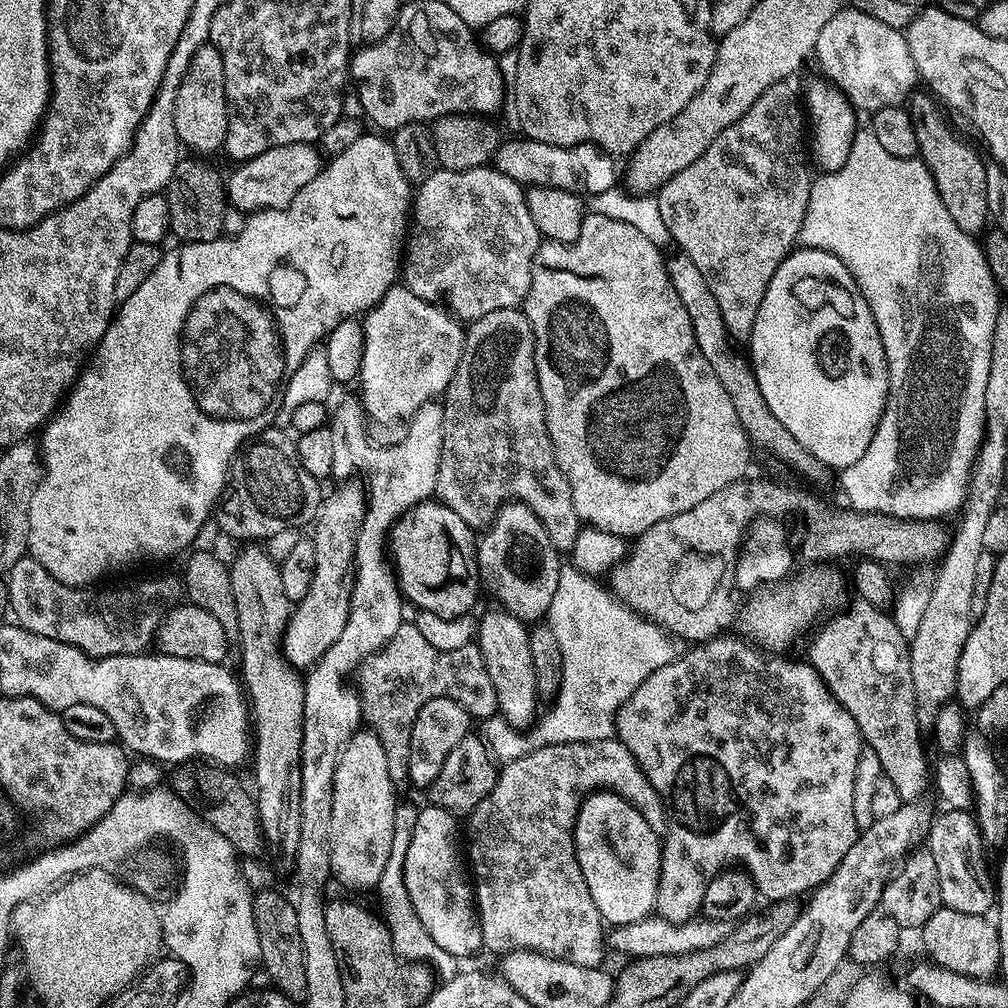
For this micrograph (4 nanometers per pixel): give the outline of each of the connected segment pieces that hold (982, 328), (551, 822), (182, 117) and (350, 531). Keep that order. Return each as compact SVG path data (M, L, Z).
M870 130L857 131L853 140L853 146L850 147L850 156L846 160L846 164L838 169L837 172L824 172L817 175L812 182L810 190L810 202L806 206L806 218L802 218L802 230L800 231L799 243L805 248L821 248L830 254L834 254L841 262L850 270L850 274L856 279L856 284L862 290L862 294L866 298L866 302L870 306L870 310L874 314L874 318L878 322L878 330L882 338L882 346L884 353L888 359L888 397L886 398L886 406L882 418L878 422L878 426L874 430L874 438L870 442L870 446L866 446L866 454L862 454L862 458L858 458L858 462L854 462L850 466L846 466L839 473L840 488L844 491L844 496L849 505L858 512L882 512L889 516L897 516L899 520L940 520L951 514L959 513L964 497L968 495L968 478L972 473L972 464L976 461L976 455L980 449L980 443L984 437L984 419L986 418L986 378L990 378L990 346L994 342L994 322L998 322L998 314L1000 313L1000 305L1002 303L1002 293L999 284L996 282L996 275L992 272L992 267L988 264L988 256L986 252L976 245L977 241L970 234L966 234L962 230L962 226L958 226L958 222L954 222L954 218L950 218L950 210L946 210L946 202L942 202L938 186L932 177L932 171L924 164L923 160L916 156L910 158L896 158L894 154L888 154L886 150L882 150L882 146L878 143L878 138L874 138L874 134Z
M619 738L542 746L522 758L507 761L499 769L494 790L490 790L490 794L486 794L486 798L482 798L467 817L466 860L474 881L474 907L485 949L503 954L525 948L553 956L556 960L574 962L583 968L598 968L605 963L606 924L600 919L594 898L590 898L572 841L572 828L576 825L581 800L601 790L618 794L635 806L656 836L662 838L668 832L668 811L664 799L650 784L650 778L646 778L634 754L626 750Z
M212 43L203 44L194 54L192 64L188 67L188 73L184 75L184 81L176 92L174 102L174 130L178 130L178 138L185 149L193 148L193 153L220 152L224 147L226 130L228 129L228 99L224 89L224 71L222 70L222 58Z
M344 482L337 492L327 493L326 499L321 503L319 513L314 521L316 533L310 536L314 546L314 582L310 582L310 590L306 590L306 598L302 598L293 607L292 614L288 618L288 624L284 627L284 638L282 641L282 651L285 660L297 670L311 669L316 661L321 660L338 642L342 634L342 629L346 627L348 621L348 606L350 604L350 594L352 593L352 580L350 577L354 572L356 562L356 539L358 530L362 526L362 518L366 507L366 492L363 487L356 484Z

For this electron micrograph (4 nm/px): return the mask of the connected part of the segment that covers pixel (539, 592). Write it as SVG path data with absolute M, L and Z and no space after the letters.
M509 502L496 511L496 519L488 525L476 545L476 562L485 585L492 587L503 611L525 622L540 622L547 617L554 590L558 590L561 553L556 551L546 526L538 522L538 514L530 506Z

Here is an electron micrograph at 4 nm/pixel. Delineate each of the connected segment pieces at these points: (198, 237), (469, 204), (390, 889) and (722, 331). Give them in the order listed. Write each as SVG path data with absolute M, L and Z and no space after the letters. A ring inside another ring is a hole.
M182 158L174 170L166 189L168 205L170 206L170 232L175 239L180 242L193 244L203 240L217 239L223 233L223 216L226 209L226 180L222 175L219 176L208 164L203 164L203 159L192 158L188 160Z
M485 166L483 168L468 170L448 170L441 167L430 178L419 181L418 187L414 192L414 199L410 209L410 231L406 236L406 247L402 253L402 284L409 288L418 298L431 300L433 302L443 301L445 305L461 321L471 322L490 314L494 310L503 308L514 308L523 305L530 290L530 278L532 277L532 263L534 254L540 249L542 237L538 226L534 226L534 218L530 218L530 206L526 206L524 197L525 189L519 182L502 174L495 166Z
M397 803L394 810L394 839L390 841L390 855L386 867L382 869L382 878L378 878L374 892L384 899L384 912L386 927L392 937L392 949L397 957L404 962L433 962L444 956L442 946L426 934L418 914L414 914L414 906L406 894L404 867L406 866L406 849L410 847L410 837L414 834L414 826L418 822L420 808L417 805Z
M683 250L677 251L675 254L677 256L669 255L666 260L668 276L672 279L674 290L678 290L678 298L682 298L682 306L686 306L686 314L690 314L690 326L694 326L694 338L698 342L698 350L702 350L702 354L706 358L706 362L710 362L714 374L718 374L718 382L722 382L722 386L726 386L726 394L730 394L730 402L734 402L738 422L742 422L749 441L757 449L765 448L770 455L777 456L782 463L789 464L794 471L801 472L806 479L813 480L816 484L826 483L830 476L829 468L821 460L814 458L814 454L810 454L810 450L806 450L806 446L802 446L802 442L798 442L798 438L794 438L794 434L790 434L790 430L786 430L786 426L782 426L782 422L778 422L778 418L774 418L774 414L770 412L770 406L766 406L766 398L762 398L762 390L758 390L758 382L754 378L752 365L747 355L740 353L739 356L732 349L734 344L726 330L726 322L722 322L722 312L718 310L718 301L714 299L710 286L706 286L706 278L702 278L702 270L698 270L698 266L694 266L694 262L690 262L690 258Z

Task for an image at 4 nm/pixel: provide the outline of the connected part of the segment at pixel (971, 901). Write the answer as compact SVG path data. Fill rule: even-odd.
M944 810L933 819L926 847L934 854L934 866L938 870L938 890L942 890L941 905L950 910L962 910L962 914L988 916L994 908L994 892L976 877L972 869L971 848L981 847L980 827L973 813L968 810Z

